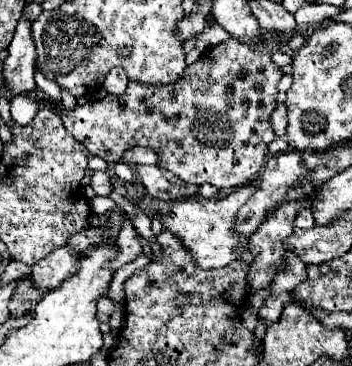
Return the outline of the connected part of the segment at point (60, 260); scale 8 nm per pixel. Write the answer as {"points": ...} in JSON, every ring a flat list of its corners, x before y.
{"points":[[58,248,52,254,48,254,46,258,42,258,40,262,36,262,32,266,32,282,36,288,40,290,52,290,58,288,68,276,72,276,76,272,76,262,82,254,74,256,70,254,66,248]]}

